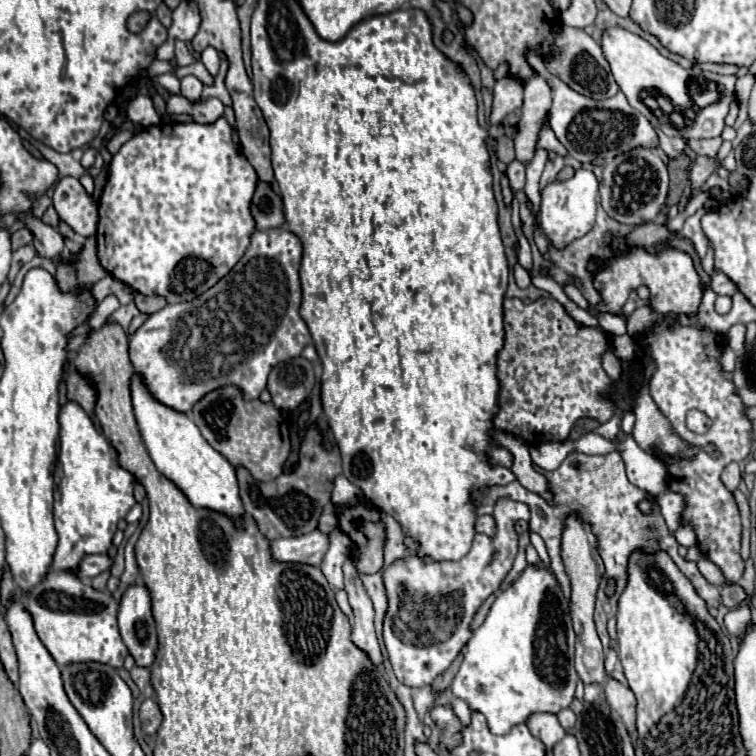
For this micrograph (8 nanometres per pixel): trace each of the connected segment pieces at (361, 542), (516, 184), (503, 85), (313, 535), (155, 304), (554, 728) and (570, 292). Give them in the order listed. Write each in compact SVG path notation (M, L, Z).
M358 504L350 510L336 510L340 520L340 530L348 534L352 546L362 554L354 564L360 574L378 572L382 568L382 548L384 548L384 524L376 508Z
M514 160L512 164L508 164L508 172L506 174L508 174L510 186L512 186L514 192L524 190L524 166L518 160Z
M510 76L510 78L496 80L494 94L492 94L494 104L492 104L492 116L490 116L492 126L498 126L508 112L522 106L522 92L524 92L524 86L518 78Z
M314 530L298 538L280 538L272 542L272 554L278 562L300 562L310 566L320 566L328 550L328 534Z
M136 294L134 302L136 302L138 310L146 312L146 314L154 314L154 312L162 310L168 304L164 296L142 296L142 294Z
M550 712L530 714L528 716L528 726L530 726L530 732L536 738L542 738L542 742L546 744L548 750L566 734L566 730L560 726L556 714L550 714Z
M564 284L562 290L564 290L566 296L568 296L572 302L576 302L580 308L584 308L584 310L590 310L590 308L592 308L592 304L582 296L582 292L580 292L576 286L572 286L572 284Z

